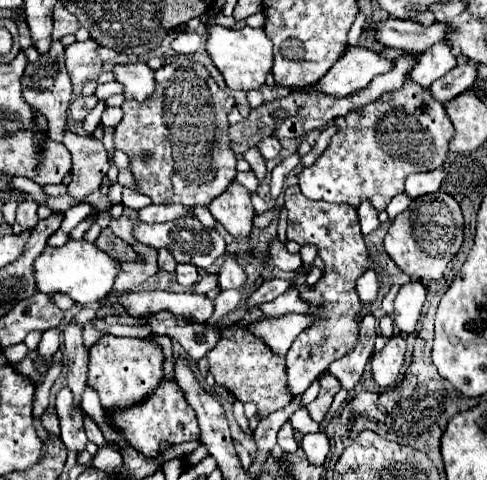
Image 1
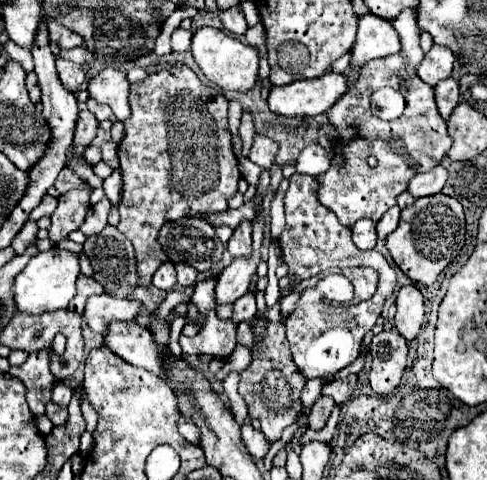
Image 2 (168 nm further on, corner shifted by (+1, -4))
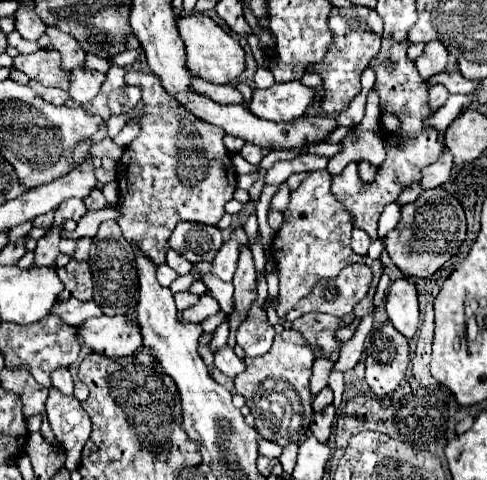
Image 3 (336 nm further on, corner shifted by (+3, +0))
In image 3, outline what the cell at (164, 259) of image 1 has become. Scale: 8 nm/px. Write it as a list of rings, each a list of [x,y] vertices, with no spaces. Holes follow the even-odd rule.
[[[160,264],[158,266],[158,282],[162,286],[170,286],[176,280],[176,272],[172,272],[172,268],[168,268],[168,264]]]

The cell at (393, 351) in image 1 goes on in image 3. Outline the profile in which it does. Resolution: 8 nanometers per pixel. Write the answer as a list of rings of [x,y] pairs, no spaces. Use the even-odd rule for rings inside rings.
[[[390,324],[374,328],[366,338],[366,382],[376,396],[392,394],[408,368],[408,340]]]

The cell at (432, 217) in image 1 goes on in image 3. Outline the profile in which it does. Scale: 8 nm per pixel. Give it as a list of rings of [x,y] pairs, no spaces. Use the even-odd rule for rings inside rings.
[[[442,188],[424,190],[416,202],[402,206],[400,224],[386,236],[390,260],[406,278],[430,278],[460,248],[466,238],[466,218],[460,202]]]

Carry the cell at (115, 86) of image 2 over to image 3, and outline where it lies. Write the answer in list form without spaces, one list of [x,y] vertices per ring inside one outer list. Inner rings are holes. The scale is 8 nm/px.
[[[76,68],[70,72],[70,88],[68,94],[76,104],[90,102],[98,92],[106,74],[90,70],[90,68]]]

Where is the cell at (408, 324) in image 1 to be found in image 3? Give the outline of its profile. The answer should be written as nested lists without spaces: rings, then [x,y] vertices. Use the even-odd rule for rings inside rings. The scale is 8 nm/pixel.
[[[394,280],[386,296],[388,320],[410,340],[418,328],[418,292],[416,286],[406,280]]]

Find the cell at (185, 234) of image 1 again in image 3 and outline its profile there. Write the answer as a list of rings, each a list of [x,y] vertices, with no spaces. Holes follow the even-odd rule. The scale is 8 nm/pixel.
[[[180,222],[170,238],[170,248],[186,256],[188,262],[212,262],[222,246],[222,234],[216,226],[202,226],[196,222]]]

